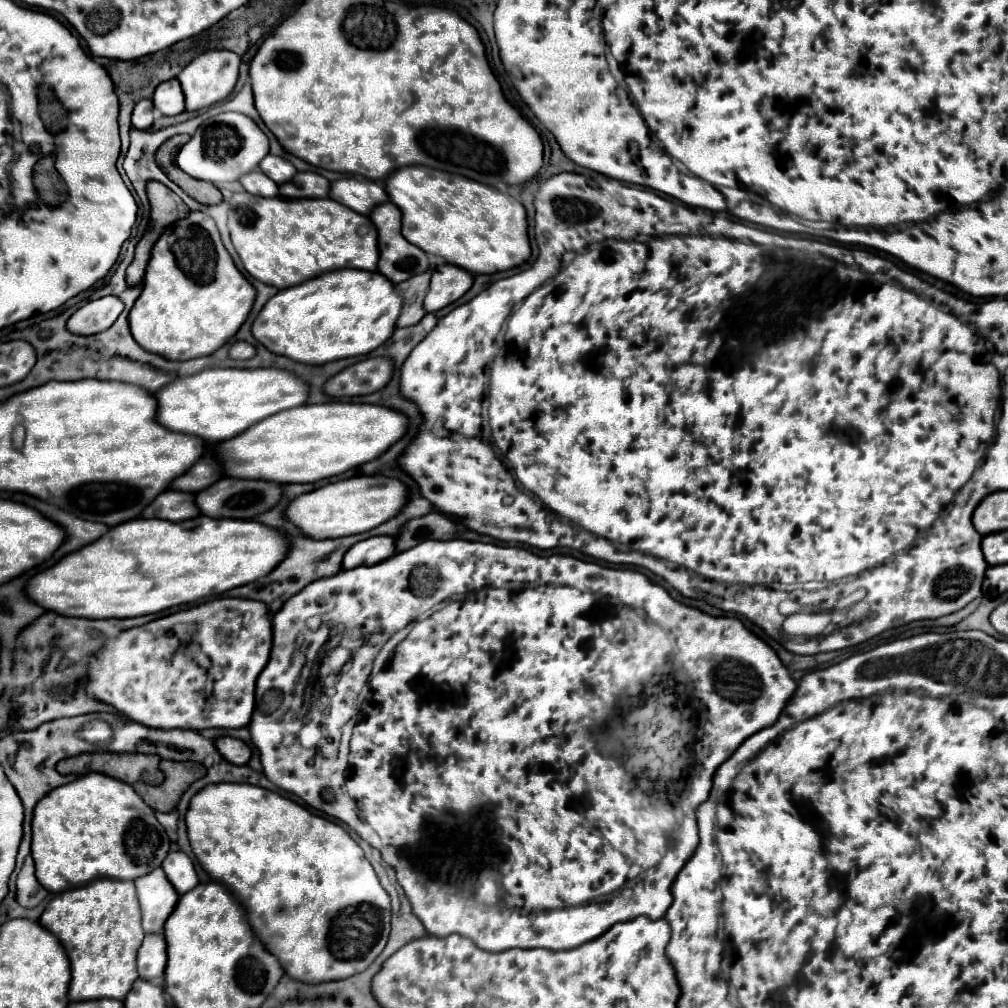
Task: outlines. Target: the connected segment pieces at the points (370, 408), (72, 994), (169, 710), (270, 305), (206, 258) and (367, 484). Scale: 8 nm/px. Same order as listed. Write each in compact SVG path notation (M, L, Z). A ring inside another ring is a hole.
M330 401L322 405L304 405L300 409L276 413L260 421L260 425L248 429L248 433L242 433L232 441L222 441L220 449L224 449L224 457L228 457L226 475L268 477L268 481L280 481L280 483L314 483L378 459L406 435L406 429L408 429L408 417L402 411L372 403Z
M96 879L84 887L68 889L56 895L44 909L40 923L54 933L64 945L70 967L72 981L68 989L70 1001L88 1001L88 999L124 999L132 983L138 979L136 973L136 951L140 941L144 939L142 923L140 923L140 905L136 901L136 889L132 881L112 881L112 879Z
M214 599L202 605L178 611L174 615L150 621L142 627L128 629L120 637L106 641L100 657L92 661L88 677L92 677L92 693L100 701L122 709L130 721L158 729L206 729L206 727L246 727L254 709L254 687L260 671L266 667L272 647L270 613L264 603L250 599ZM204 655L208 663L202 661Z
M336 269L324 275L312 277L300 285L278 291L266 301L256 321L252 323L252 335L272 353L286 355L294 361L308 365L324 365L328 361L366 355L382 345L394 331L396 317L400 315L402 297L396 293L394 285L378 271L360 269Z
M192 211L156 241L142 293L130 309L128 323L132 337L146 351L164 359L186 361L222 347L246 321L254 297L254 287L226 255L214 219L208 213Z
M356 475L350 479L328 483L324 487L296 497L286 507L286 517L310 537L346 537L382 525L384 521L396 517L406 507L406 503L408 487L402 481L384 475Z

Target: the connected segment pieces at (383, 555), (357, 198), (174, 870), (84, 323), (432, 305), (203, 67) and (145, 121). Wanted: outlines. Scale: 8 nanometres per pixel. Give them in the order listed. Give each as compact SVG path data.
M378 535L364 539L356 543L344 557L344 569L360 567L360 565L376 565L380 561L386 561L396 553L396 537L390 535Z
M346 177L334 181L330 187L330 197L342 205L348 205L360 215L368 215L376 205L388 201L386 191L378 183L362 177Z
M170 851L168 857L162 863L162 869L164 869L168 881L172 883L172 887L180 895L188 893L190 889L194 889L198 885L194 863L192 863L192 859L184 851L176 851L176 853Z
M108 295L86 303L68 319L68 329L76 335L96 335L108 329L124 311L124 303L116 295Z
M440 265L432 273L430 289L424 299L426 311L438 311L454 301L458 301L472 287L472 273L456 267L456 265Z
M206 51L192 59L182 73L178 75L178 81L182 85L184 97L186 97L186 111L198 111L204 107L210 107L222 99L226 99L238 79L238 67L240 67L240 57L232 51Z
M142 99L136 103L132 111L132 125L136 129L148 129L154 121L154 105L150 99Z

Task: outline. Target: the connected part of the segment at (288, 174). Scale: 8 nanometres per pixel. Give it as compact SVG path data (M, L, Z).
M266 155L262 161L260 161L260 169L262 173L266 173L272 181L276 181L278 185L280 183L286 183L290 181L294 175L296 175L296 167L282 159L282 157L276 157L276 155Z

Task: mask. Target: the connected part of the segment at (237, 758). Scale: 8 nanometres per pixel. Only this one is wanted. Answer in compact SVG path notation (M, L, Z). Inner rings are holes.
M218 737L214 741L216 749L224 755L224 759L228 759L234 765L244 765L250 759L250 747L234 737Z

